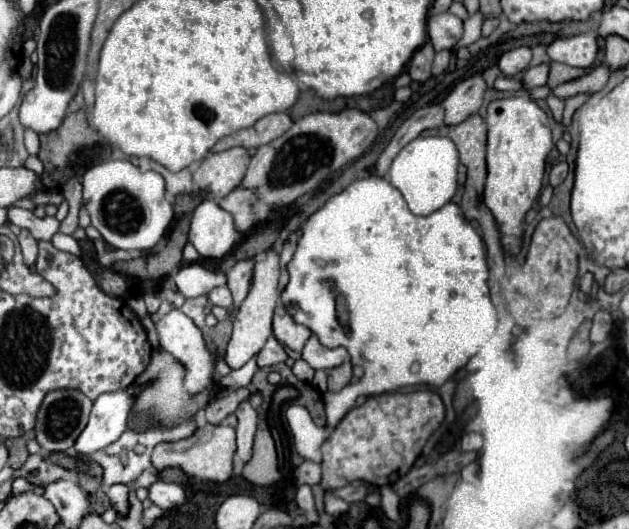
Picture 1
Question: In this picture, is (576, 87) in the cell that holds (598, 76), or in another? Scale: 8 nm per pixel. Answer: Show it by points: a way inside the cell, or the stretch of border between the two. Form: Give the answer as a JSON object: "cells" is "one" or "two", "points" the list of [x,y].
{"cells":"one","points":[[587,81]]}

